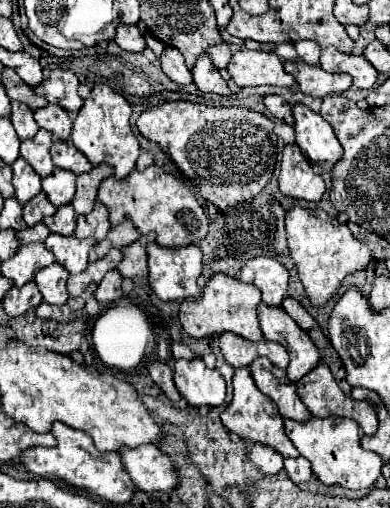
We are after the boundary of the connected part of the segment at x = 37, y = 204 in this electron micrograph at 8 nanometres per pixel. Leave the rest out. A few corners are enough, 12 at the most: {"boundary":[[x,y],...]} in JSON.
{"boundary":[[39,192],[23,204],[23,220],[35,226],[55,214],[55,206]]}

